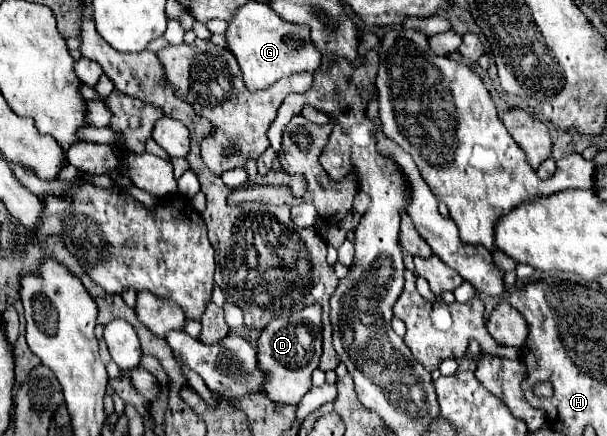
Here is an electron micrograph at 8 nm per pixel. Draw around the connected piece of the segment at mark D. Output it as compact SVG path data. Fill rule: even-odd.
M312 303L290 317L272 319L258 341L258 361L266 371L268 379L264 383L266 395L276 403L298 405L300 399L312 387L312 371L318 367L322 355L322 307Z

